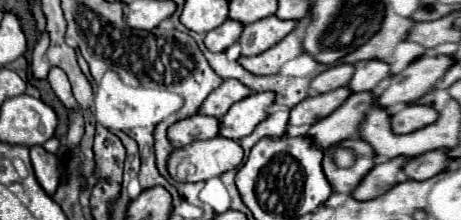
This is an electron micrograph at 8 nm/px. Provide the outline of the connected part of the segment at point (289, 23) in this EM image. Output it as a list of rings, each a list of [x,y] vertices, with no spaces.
[[[268,16],[268,18],[262,18],[260,22],[246,24],[238,42],[240,54],[258,56],[270,50],[272,46],[276,46],[276,42],[280,42],[286,34],[290,34],[294,26],[296,26],[294,20],[280,20],[276,16]]]

